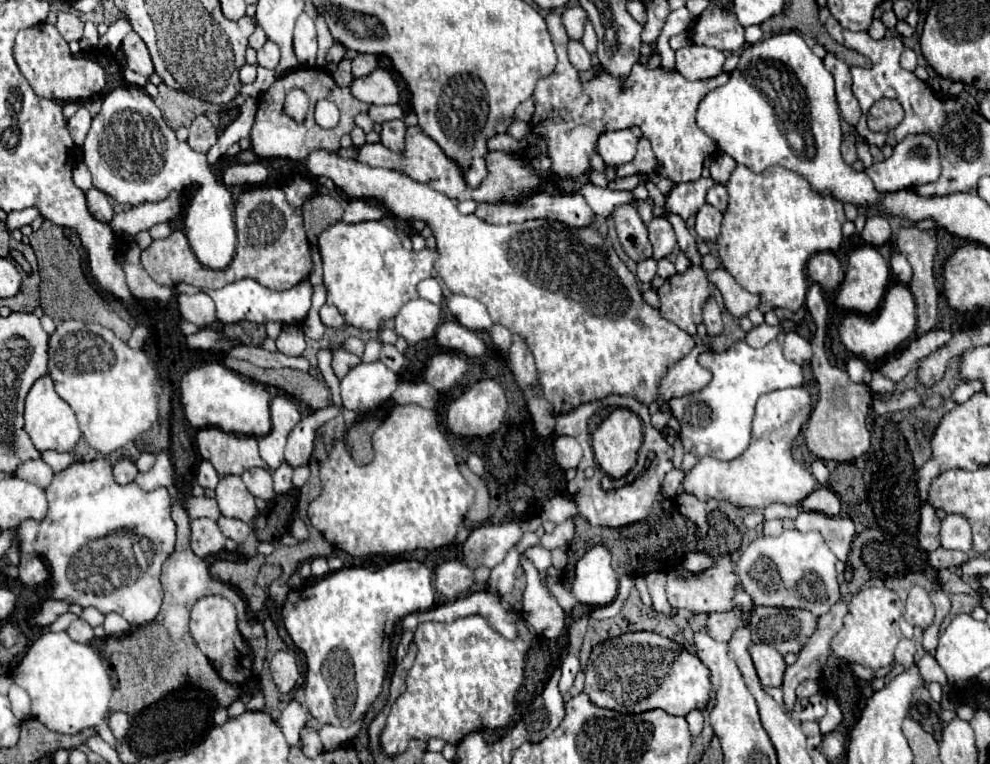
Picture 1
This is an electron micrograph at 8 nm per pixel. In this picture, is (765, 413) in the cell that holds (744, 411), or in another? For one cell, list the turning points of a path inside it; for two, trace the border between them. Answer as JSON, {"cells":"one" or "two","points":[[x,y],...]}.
{"cells":"two","points":[[755,415],[756,404],[761,395],[805,385]]}

